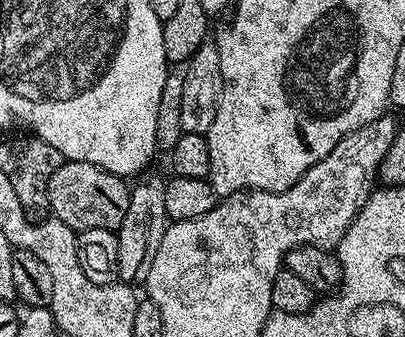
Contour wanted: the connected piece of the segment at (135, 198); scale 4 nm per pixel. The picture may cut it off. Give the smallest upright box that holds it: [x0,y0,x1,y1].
[115,174,167,284]

